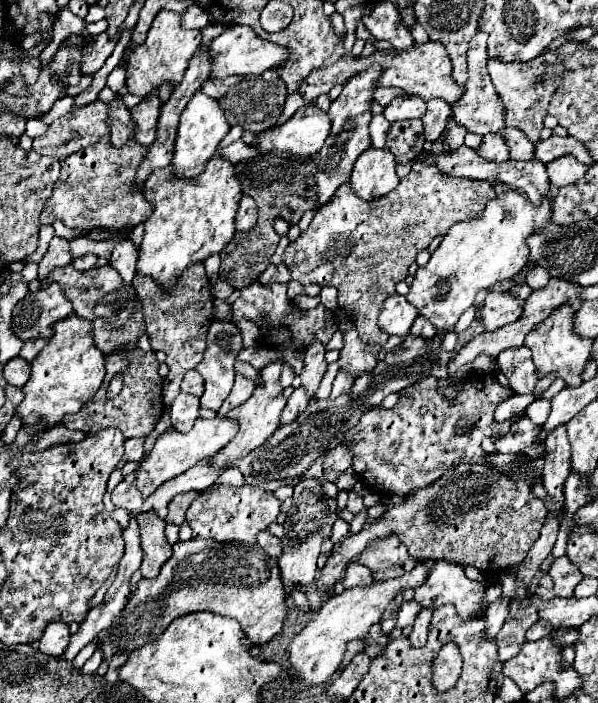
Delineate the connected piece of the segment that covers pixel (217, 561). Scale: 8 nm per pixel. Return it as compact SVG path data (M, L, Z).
M213 539L177 541L173 545L173 555L161 573L155 579L139 581L137 591L129 597L121 615L109 629L97 635L95 643L101 647L103 659L111 661L117 653L131 653L133 649L151 643L173 619L195 611L209 611L237 619L253 645L271 641L281 631L287 615L285 589L277 561L257 545L221 543Z

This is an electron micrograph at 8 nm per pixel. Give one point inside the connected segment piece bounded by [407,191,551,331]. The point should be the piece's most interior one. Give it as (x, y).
(475, 254)

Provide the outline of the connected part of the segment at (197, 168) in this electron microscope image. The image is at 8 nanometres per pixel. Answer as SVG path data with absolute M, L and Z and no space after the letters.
M201 91L195 93L181 113L181 125L173 155L173 167L177 169L177 177L197 177L201 171L205 171L205 163L215 155L219 141L229 133L229 129L231 125L227 123L219 103Z

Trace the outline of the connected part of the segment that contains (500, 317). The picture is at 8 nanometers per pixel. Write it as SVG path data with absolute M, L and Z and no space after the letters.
M489 293L477 313L477 319L483 323L485 331L495 331L507 323L517 321L521 317L521 311L523 301L519 297L513 297L511 293Z

